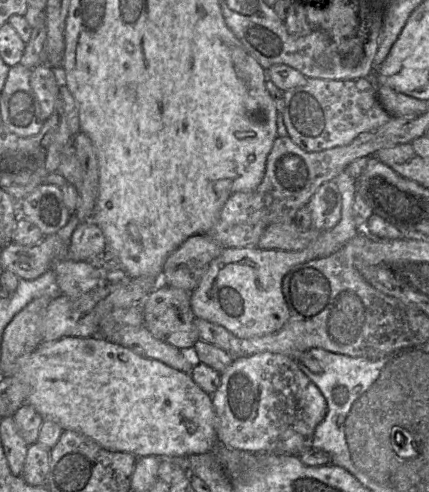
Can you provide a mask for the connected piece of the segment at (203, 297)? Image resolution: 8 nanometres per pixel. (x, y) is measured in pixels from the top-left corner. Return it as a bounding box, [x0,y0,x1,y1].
[191,170,362,339]

